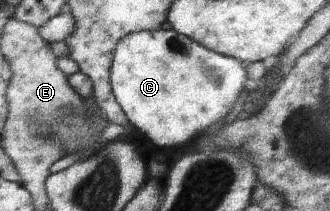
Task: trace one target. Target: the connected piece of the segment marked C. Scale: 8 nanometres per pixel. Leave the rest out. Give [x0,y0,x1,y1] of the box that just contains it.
[110,26,247,150]

